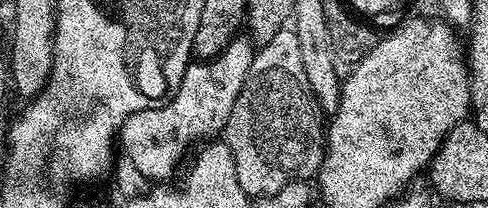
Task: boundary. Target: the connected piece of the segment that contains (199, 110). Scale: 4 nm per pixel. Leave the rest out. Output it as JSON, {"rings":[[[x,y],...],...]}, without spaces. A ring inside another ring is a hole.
{"rings":[[[238,34],[225,49],[217,55],[214,60],[197,60],[190,62],[185,68],[183,82],[179,86],[177,93],[166,100],[163,106],[152,108],[151,110],[139,110],[131,114],[124,122],[119,133],[119,148],[139,170],[149,182],[169,182],[172,181],[173,171],[181,164],[181,159],[185,155],[190,155],[189,147],[196,140],[204,141],[206,138],[213,138],[216,134],[224,133],[225,123],[235,106],[235,98],[239,98],[239,90],[243,90],[243,82],[251,70],[251,62],[255,45],[248,35]]]}

